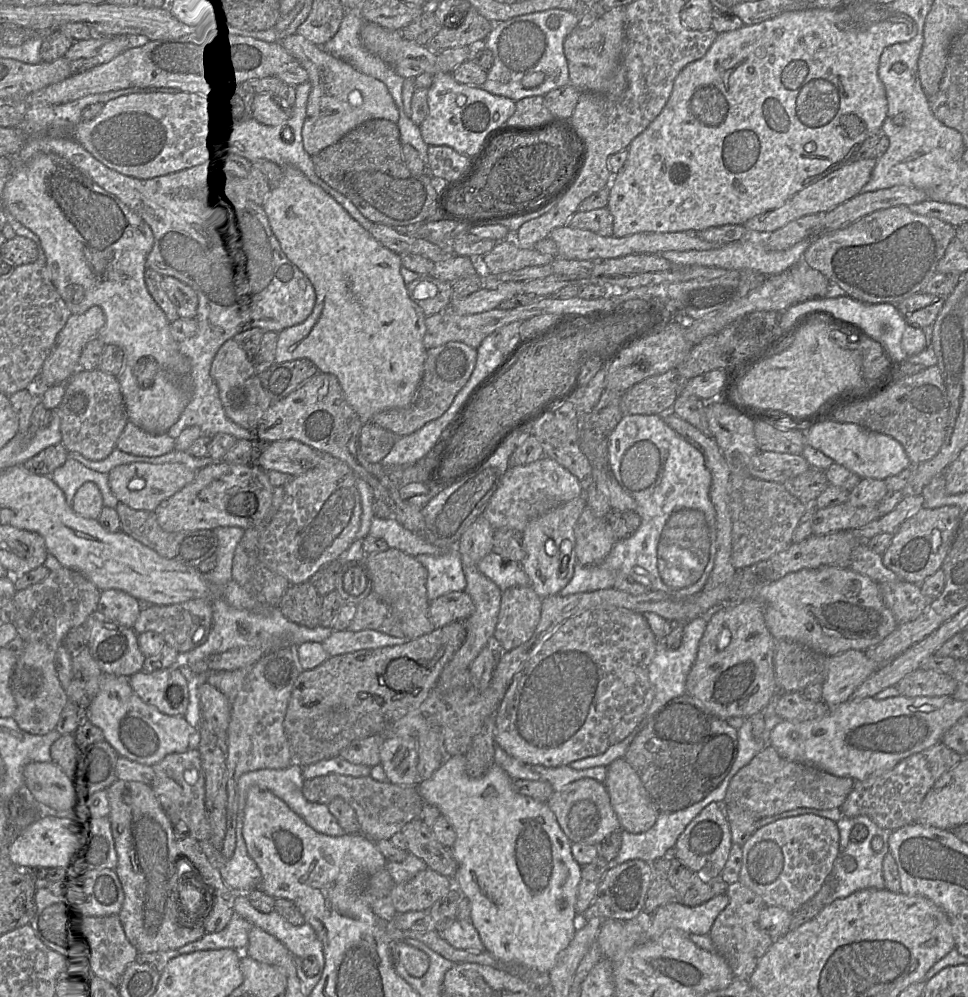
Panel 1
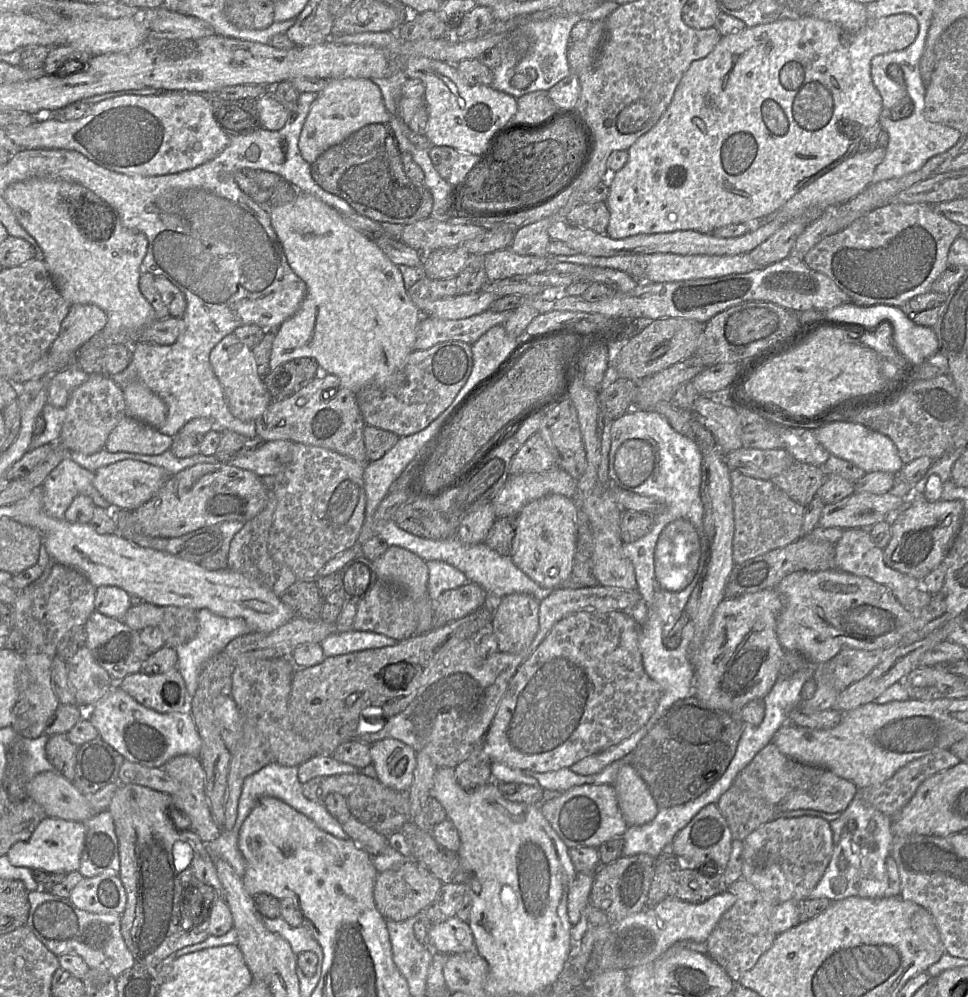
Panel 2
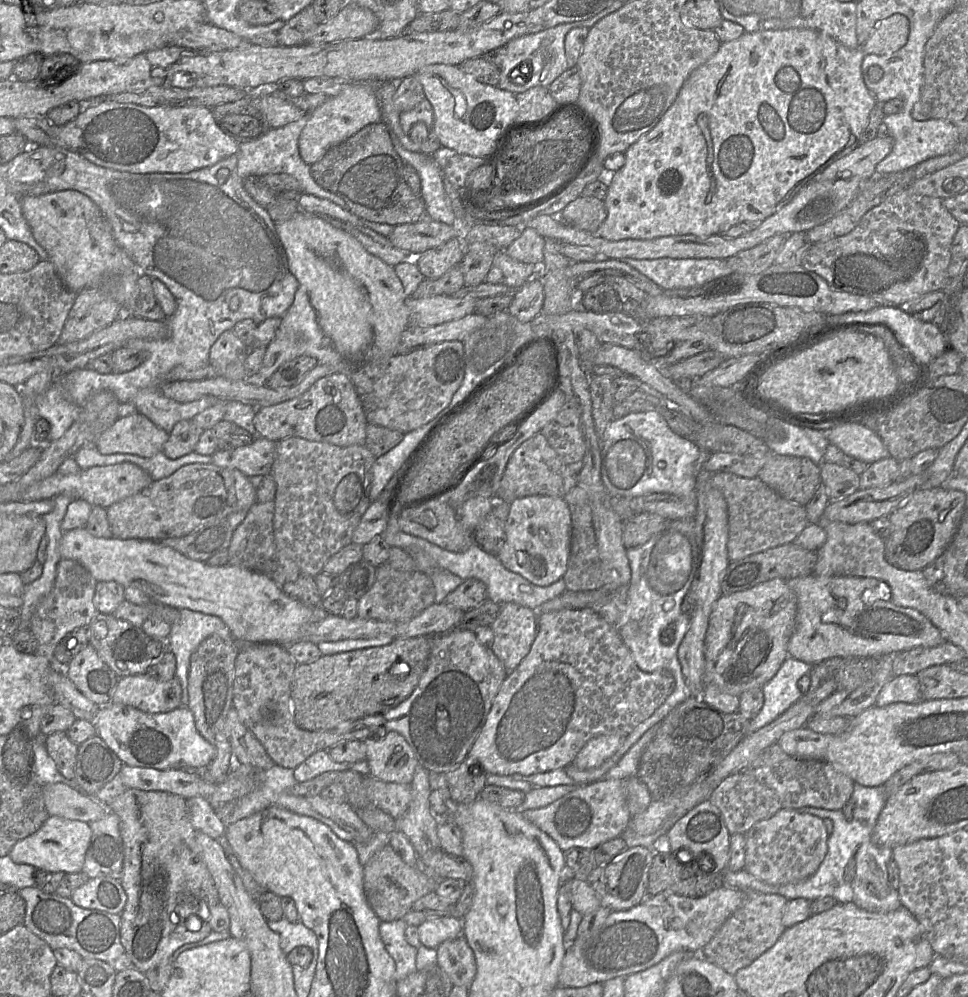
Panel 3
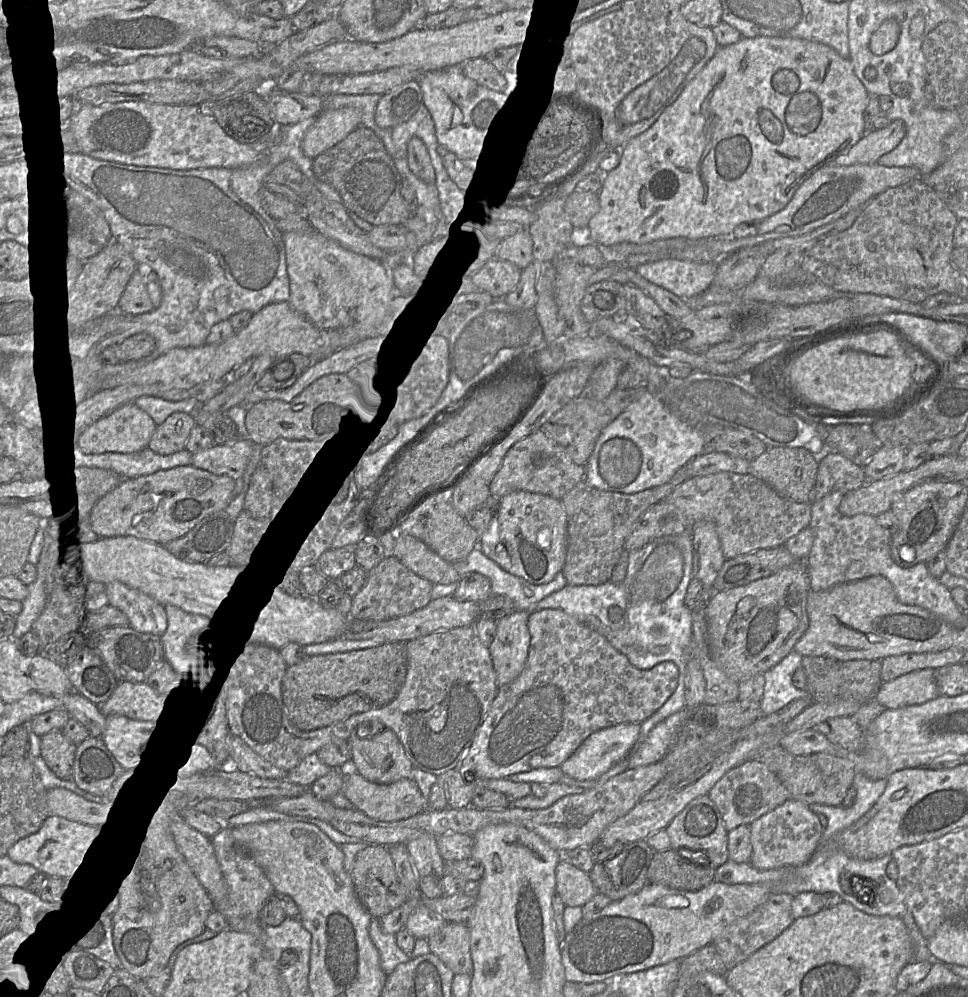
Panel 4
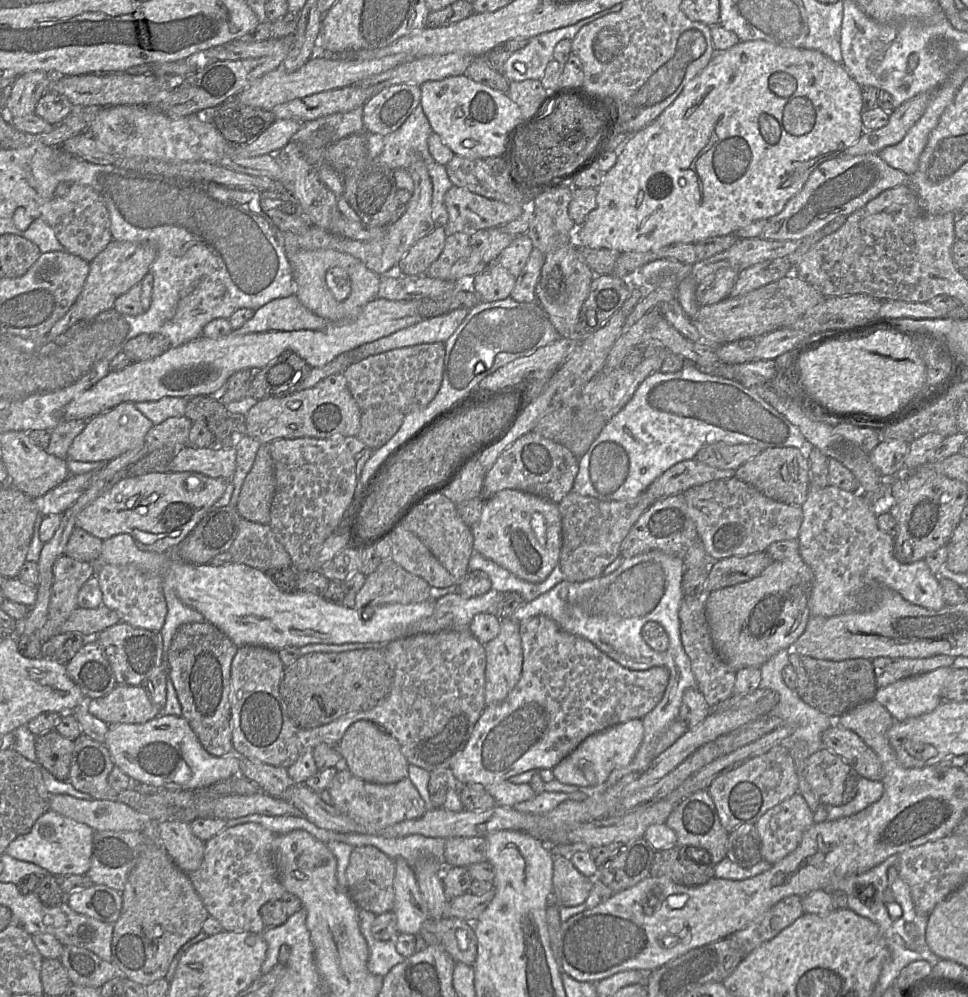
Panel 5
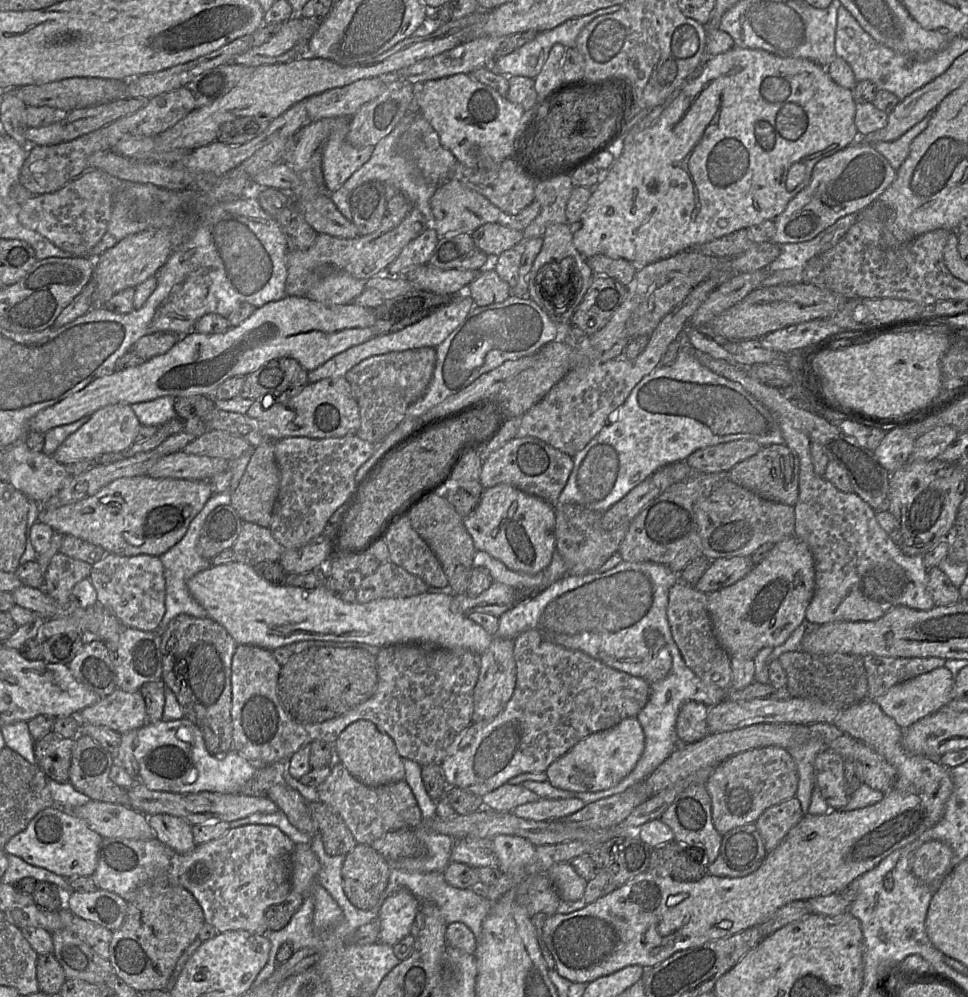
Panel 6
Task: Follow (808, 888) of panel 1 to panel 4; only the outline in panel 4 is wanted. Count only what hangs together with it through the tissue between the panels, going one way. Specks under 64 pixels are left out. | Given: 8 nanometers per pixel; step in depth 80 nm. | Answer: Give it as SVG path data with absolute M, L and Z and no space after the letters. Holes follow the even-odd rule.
M789 798L784 803L749 824L752 856L750 864L767 870L795 867L807 863L823 839L823 827L818 816L806 803Z

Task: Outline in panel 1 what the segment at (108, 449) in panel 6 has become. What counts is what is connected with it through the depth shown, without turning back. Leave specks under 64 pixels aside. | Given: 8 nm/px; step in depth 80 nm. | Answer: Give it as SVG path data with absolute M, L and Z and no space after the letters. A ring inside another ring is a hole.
M127 422L119 436L116 449L135 456L157 457L174 450L175 440L165 434L148 433Z

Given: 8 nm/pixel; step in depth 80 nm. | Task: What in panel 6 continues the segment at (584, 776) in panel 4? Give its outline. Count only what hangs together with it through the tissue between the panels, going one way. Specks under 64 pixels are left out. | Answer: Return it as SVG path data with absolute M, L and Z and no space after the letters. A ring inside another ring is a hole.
M636 717L624 719L616 726L593 733L580 740L545 771L554 787L575 792L598 792L617 785L636 766L645 747L643 728Z

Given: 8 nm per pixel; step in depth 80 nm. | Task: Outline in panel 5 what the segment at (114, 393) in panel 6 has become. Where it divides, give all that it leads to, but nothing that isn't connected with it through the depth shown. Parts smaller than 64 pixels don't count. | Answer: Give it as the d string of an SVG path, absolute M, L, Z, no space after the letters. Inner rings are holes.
M295 293L288 297L273 299L257 309L252 318L243 326L232 330L224 337L211 339L201 335L188 343L169 348L160 356L134 362L120 371L109 372L64 407L63 420L88 420L123 402L156 401L163 397L192 398L201 395L218 395L223 390L228 378L237 371L243 369L259 370L284 352L293 352L299 355L311 368L322 367L342 353L419 323L423 320L419 314L419 308L419 300L376 298L367 303L353 320L333 322L321 318L306 308Z

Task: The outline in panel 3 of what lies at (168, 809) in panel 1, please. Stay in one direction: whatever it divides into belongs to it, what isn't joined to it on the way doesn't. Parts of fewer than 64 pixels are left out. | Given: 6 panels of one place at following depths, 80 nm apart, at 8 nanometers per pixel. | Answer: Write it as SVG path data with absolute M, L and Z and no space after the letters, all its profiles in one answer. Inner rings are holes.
M193 797L187 800L189 818L197 832L204 833L212 839L224 835L226 823L220 819L209 802L202 797Z

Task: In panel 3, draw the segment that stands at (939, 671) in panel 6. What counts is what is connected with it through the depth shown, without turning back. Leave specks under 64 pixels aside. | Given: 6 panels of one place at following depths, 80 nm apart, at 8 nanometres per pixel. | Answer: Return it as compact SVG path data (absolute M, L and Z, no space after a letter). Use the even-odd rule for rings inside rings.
M916 675L894 676L880 691L876 706L884 707L892 703L918 703L922 701L919 681Z

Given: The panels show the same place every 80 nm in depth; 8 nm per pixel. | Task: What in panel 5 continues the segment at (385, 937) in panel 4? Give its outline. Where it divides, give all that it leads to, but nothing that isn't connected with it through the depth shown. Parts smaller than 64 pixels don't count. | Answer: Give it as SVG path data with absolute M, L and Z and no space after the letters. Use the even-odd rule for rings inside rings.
M374 920L371 922L371 925L369 927L369 935L372 940L366 940L369 949L367 966L371 973L384 977L391 970L391 968L393 968L398 963L404 961L405 957L398 953L398 951L396 950L394 939L377 940L373 937L371 932L373 922Z

